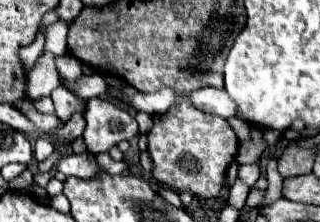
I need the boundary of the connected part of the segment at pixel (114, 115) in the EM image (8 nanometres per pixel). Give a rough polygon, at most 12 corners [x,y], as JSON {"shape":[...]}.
{"shape":[[87,101],[83,133],[89,153],[139,135],[117,103]]}

